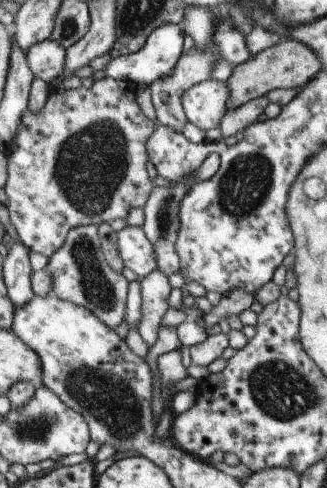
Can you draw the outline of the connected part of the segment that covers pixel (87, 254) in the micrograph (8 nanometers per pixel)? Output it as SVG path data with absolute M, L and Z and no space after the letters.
M98 225L72 228L66 244L49 258L45 269L54 280L54 294L58 295L58 298L87 308L109 327L115 328L124 322L128 304L128 280L124 274L118 274L108 264L100 248Z

